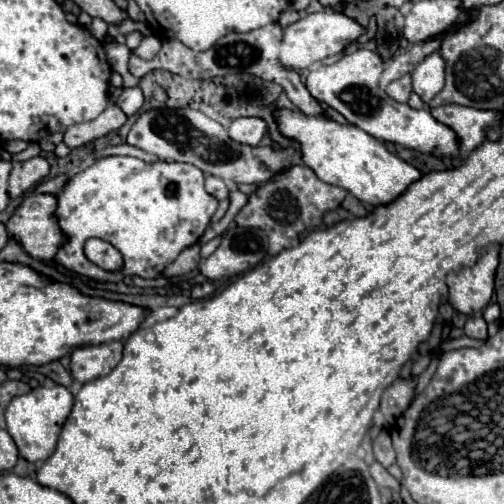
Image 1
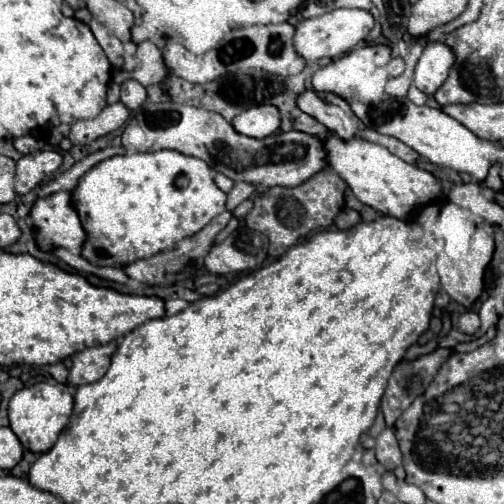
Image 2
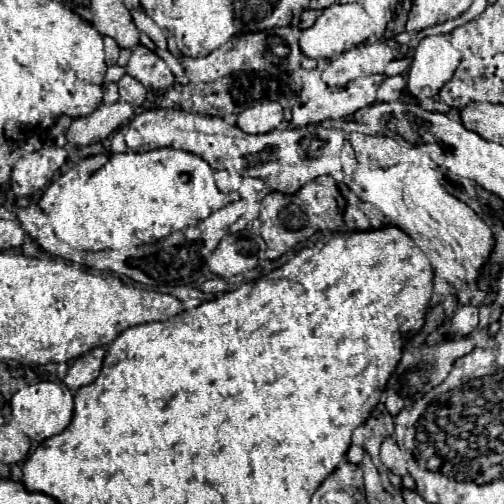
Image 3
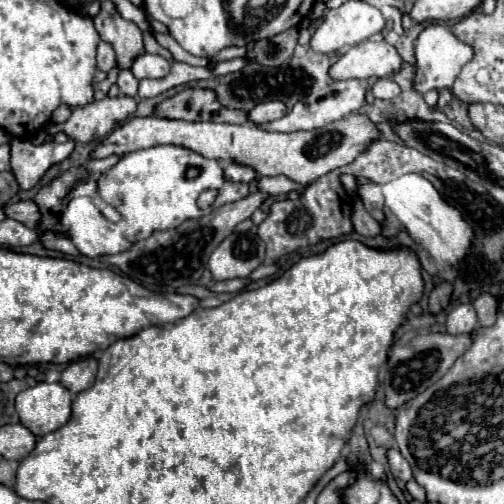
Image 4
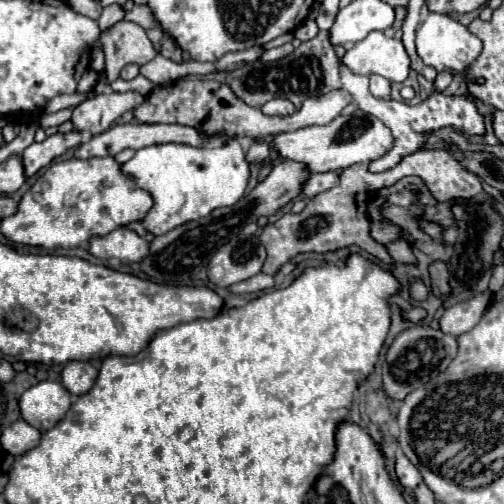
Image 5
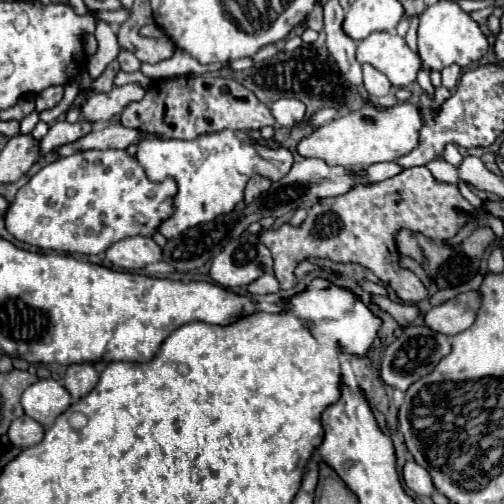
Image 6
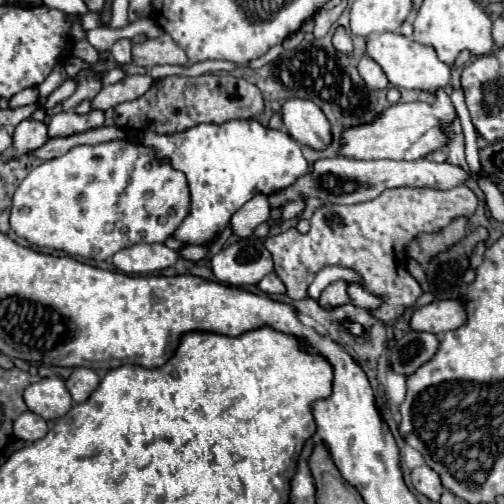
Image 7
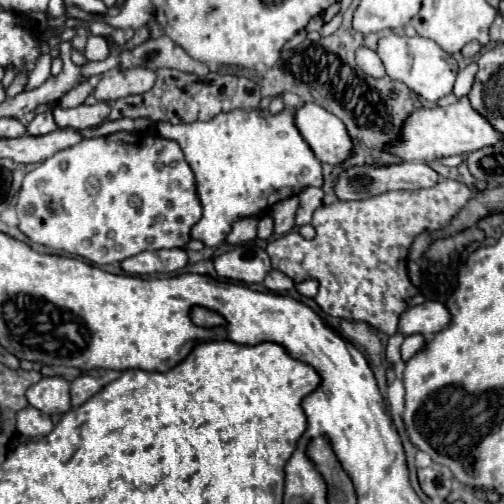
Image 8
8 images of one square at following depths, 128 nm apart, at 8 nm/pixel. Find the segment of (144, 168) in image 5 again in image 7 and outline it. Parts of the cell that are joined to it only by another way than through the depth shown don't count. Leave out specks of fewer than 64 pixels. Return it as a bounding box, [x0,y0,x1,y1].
[144,120,308,244]

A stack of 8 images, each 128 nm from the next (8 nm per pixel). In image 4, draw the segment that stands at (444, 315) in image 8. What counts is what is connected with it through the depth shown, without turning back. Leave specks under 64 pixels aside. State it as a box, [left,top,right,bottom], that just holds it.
[446,304,478,334]

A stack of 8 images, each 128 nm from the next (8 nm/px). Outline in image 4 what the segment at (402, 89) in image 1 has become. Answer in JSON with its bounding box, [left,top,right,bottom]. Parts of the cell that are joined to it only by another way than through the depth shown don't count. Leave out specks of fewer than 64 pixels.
[372,78,400,100]

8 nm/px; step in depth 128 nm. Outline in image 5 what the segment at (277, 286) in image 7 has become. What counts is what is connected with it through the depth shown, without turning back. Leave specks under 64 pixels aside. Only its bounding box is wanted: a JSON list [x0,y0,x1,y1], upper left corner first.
[228,274,274,294]

